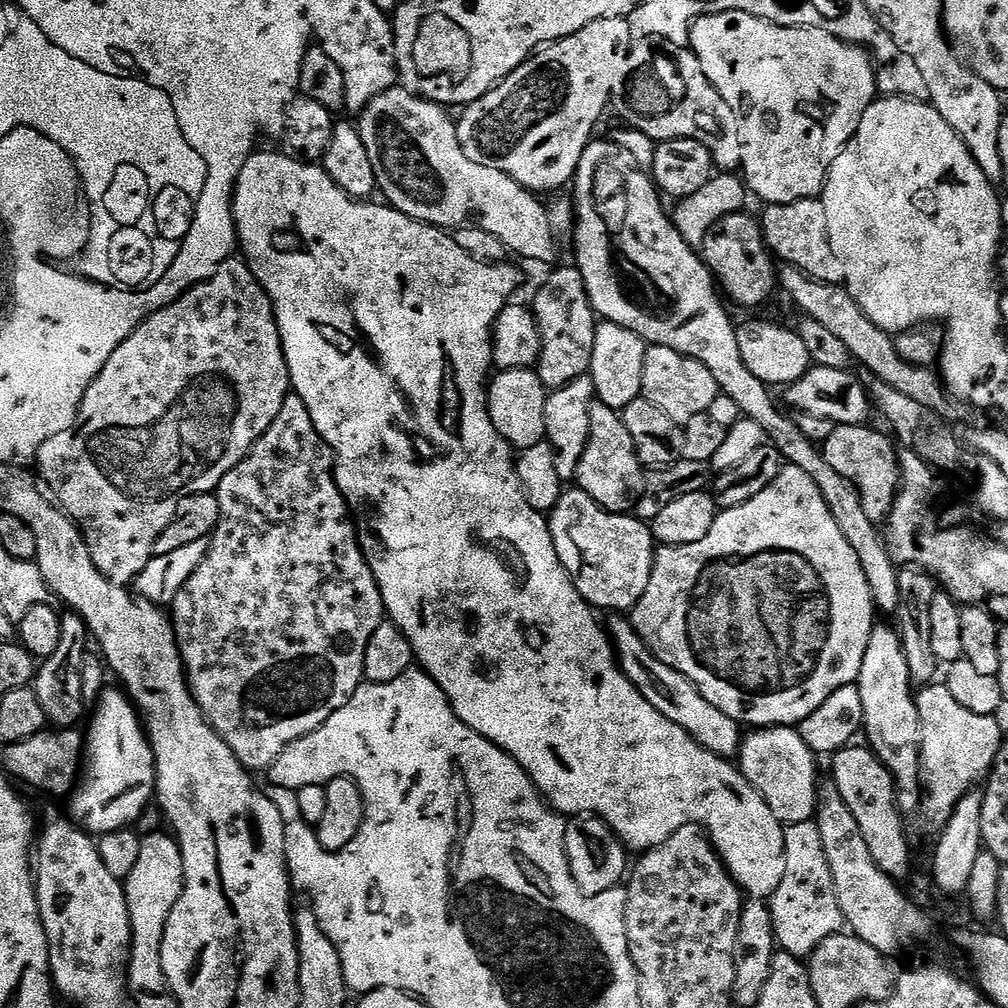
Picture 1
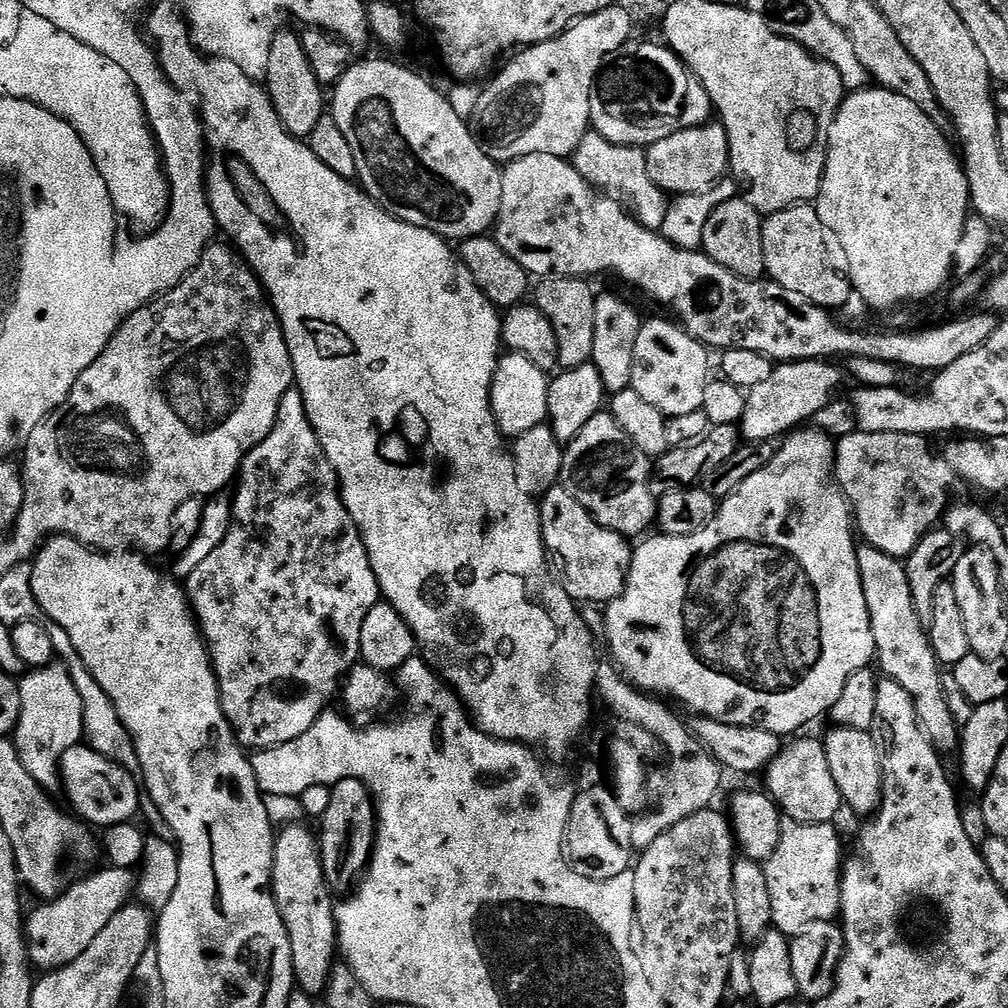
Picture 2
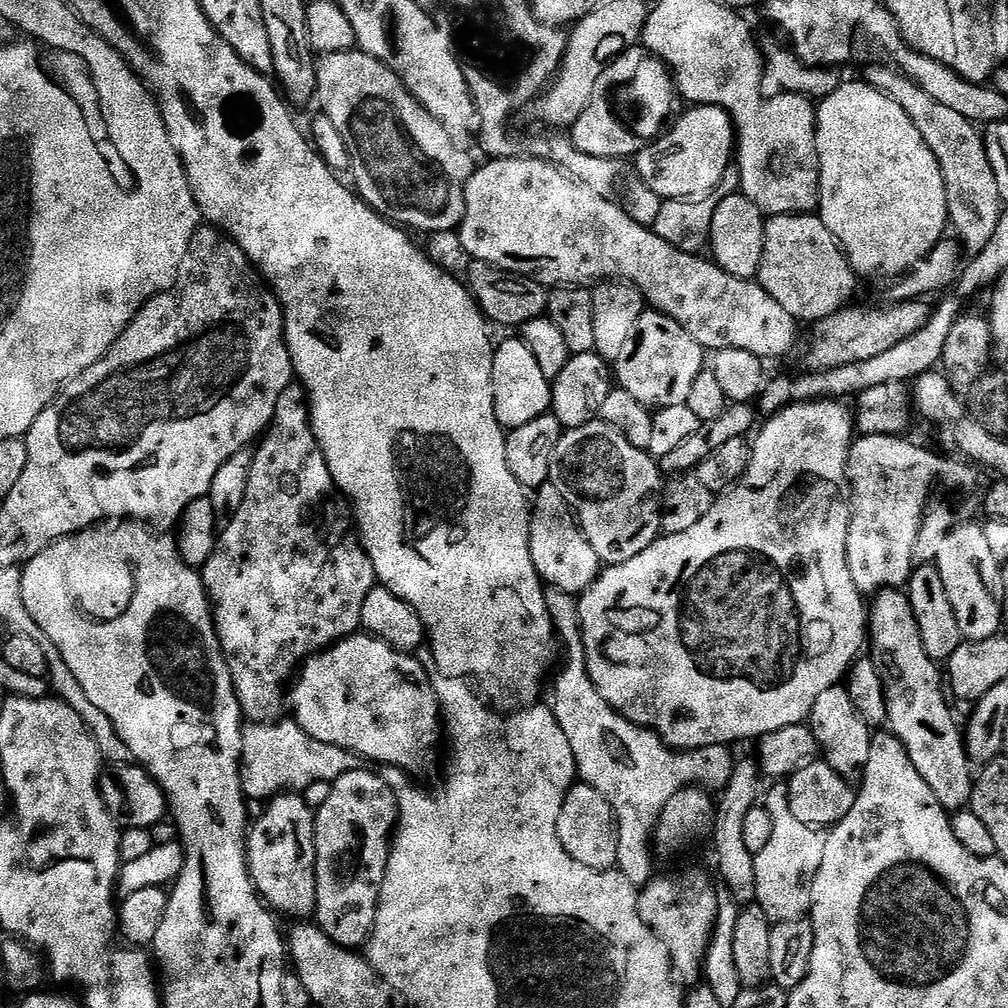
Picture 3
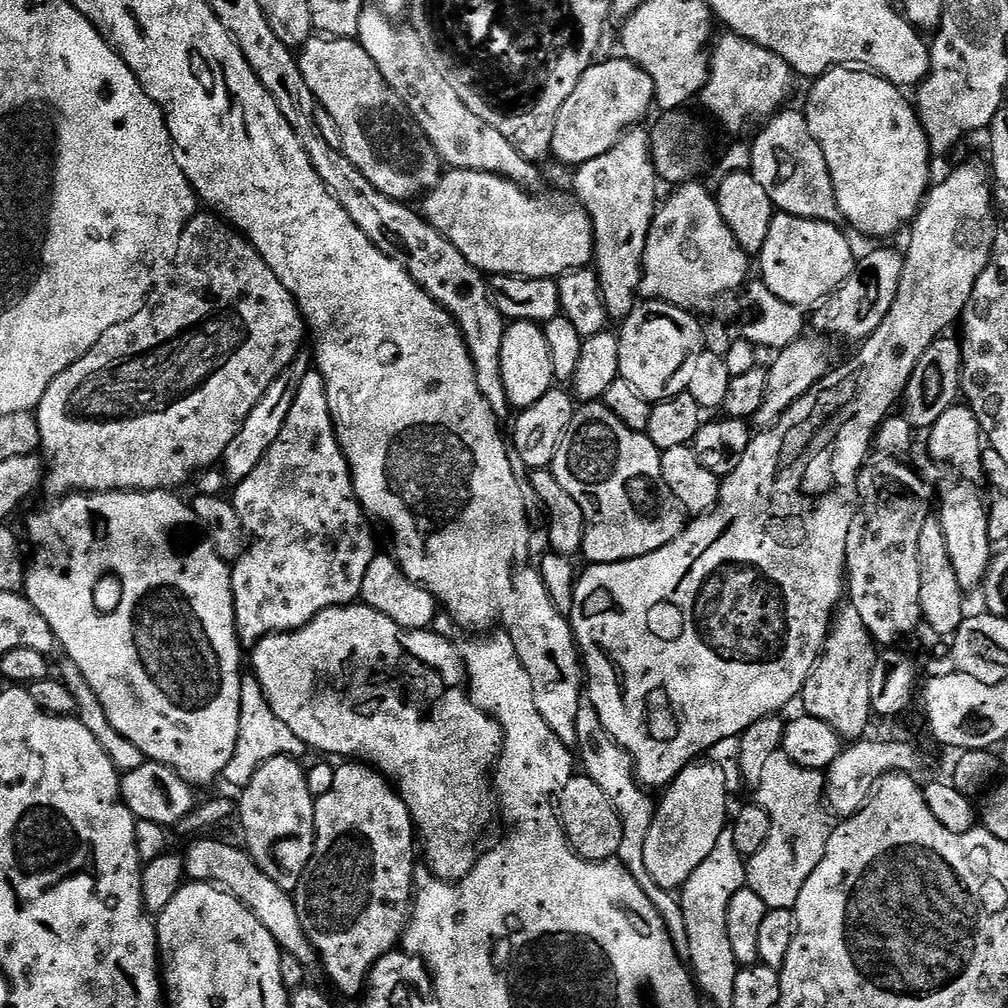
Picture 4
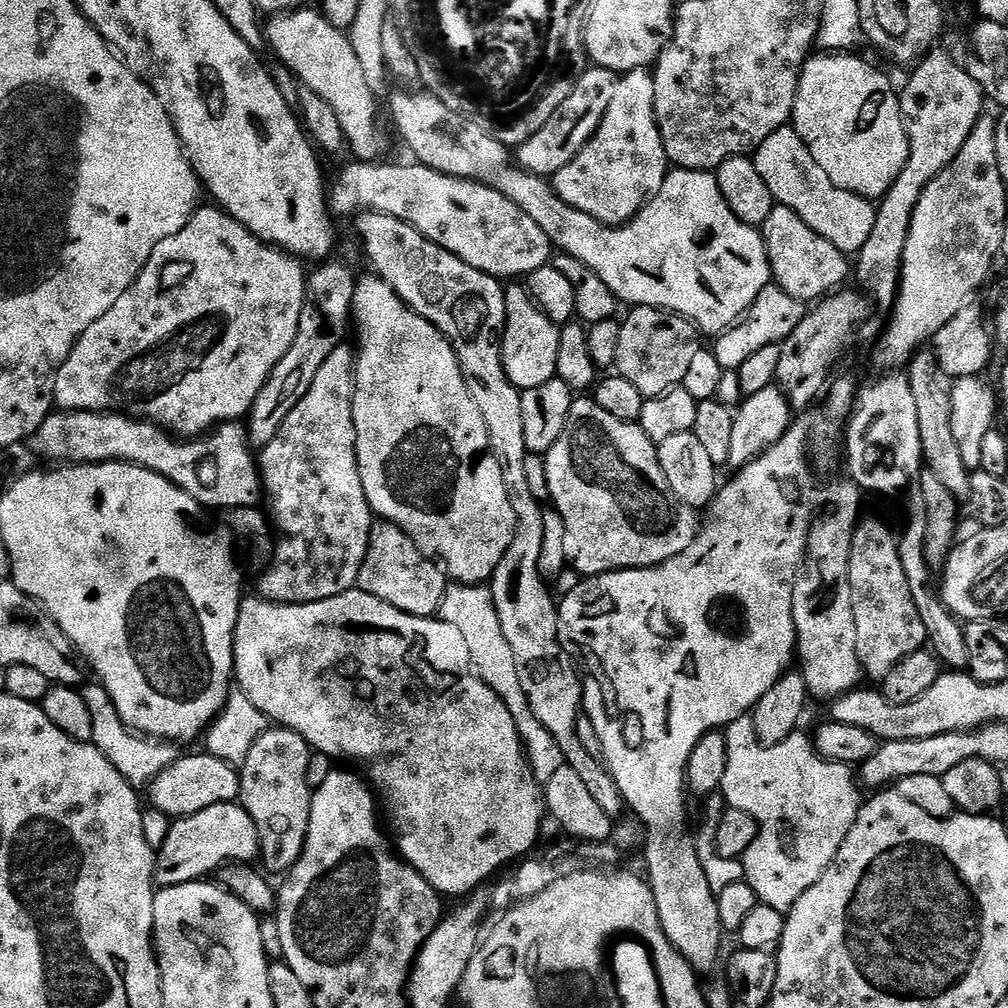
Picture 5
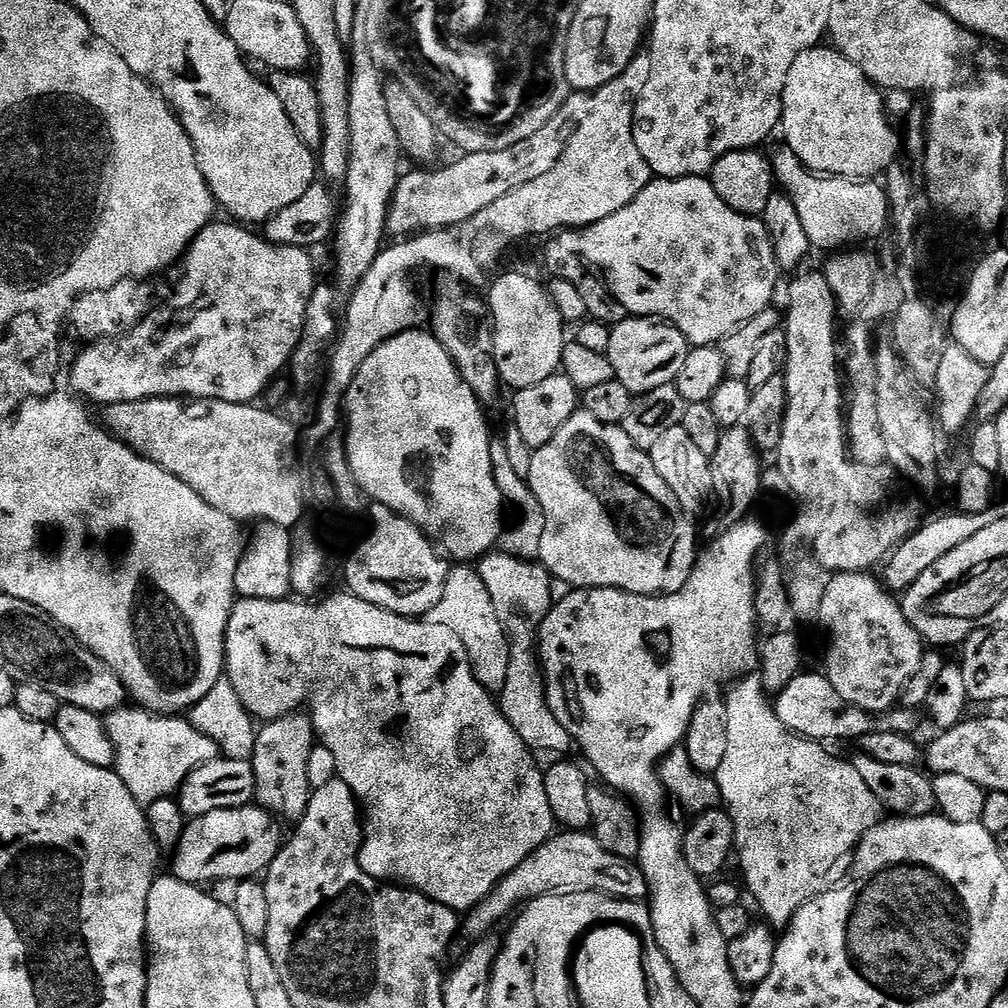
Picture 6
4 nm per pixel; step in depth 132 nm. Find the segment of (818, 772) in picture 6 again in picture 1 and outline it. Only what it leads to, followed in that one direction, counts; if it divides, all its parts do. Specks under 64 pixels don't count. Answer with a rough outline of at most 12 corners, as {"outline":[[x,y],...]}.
{"outline":[[785,827],[770,897],[783,951],[808,958],[845,927],[822,834]]}

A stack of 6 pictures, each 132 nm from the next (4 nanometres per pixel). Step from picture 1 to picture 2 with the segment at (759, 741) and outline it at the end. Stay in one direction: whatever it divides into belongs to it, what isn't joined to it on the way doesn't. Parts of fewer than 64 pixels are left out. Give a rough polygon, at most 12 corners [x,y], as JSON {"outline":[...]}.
{"outline":[[819,739],[785,743],[767,795],[787,819],[832,824],[842,801]]}

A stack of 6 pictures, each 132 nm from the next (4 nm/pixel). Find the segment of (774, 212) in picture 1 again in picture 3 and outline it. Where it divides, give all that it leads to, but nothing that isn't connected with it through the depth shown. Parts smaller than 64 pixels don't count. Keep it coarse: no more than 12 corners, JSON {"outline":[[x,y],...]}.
{"outline":[[816,214],[765,223],[759,284],[801,321],[853,298],[857,273]]}

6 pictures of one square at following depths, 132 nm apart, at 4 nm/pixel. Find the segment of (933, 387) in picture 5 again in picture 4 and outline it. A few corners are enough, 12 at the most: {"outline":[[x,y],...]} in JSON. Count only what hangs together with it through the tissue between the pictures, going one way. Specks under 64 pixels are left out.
{"outline":[[964,482],[938,519],[961,588],[979,589],[994,555],[988,509]]}

